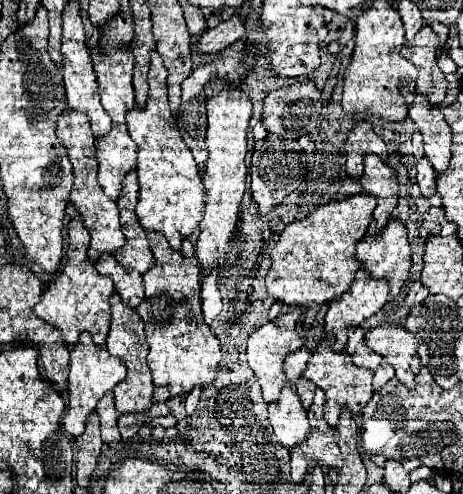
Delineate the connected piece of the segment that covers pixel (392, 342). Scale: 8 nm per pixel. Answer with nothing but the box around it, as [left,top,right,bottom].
[366,322,418,388]

